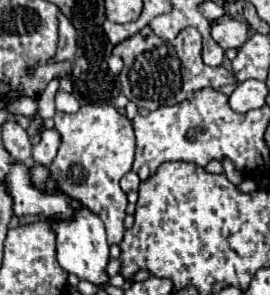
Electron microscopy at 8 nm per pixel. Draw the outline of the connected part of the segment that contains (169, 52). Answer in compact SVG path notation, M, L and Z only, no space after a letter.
M144 27L134 37L118 43L114 47L114 55L124 59L124 69L118 75L122 83L122 93L128 101L136 103L142 109L154 111L164 105L178 105L206 87L222 87L238 83L234 73L224 67L208 67L202 63L202 37L194 27L186 27L178 33L176 39L168 41L152 33L150 27Z

